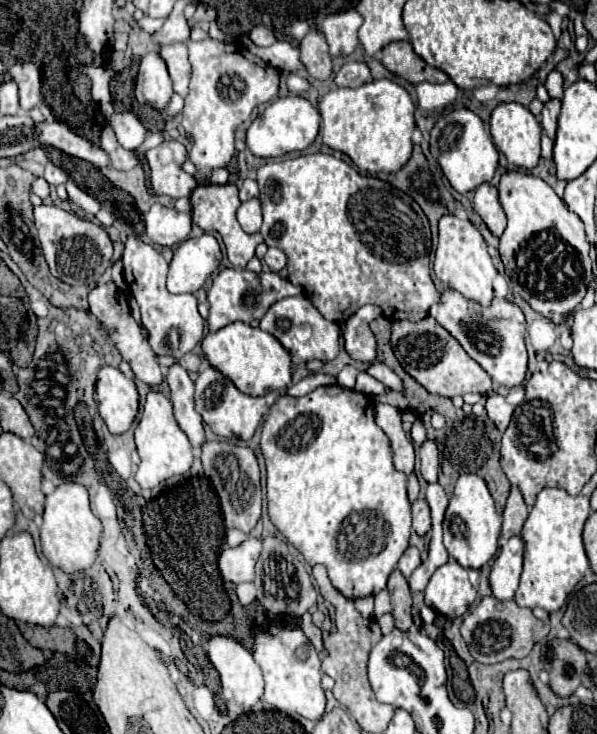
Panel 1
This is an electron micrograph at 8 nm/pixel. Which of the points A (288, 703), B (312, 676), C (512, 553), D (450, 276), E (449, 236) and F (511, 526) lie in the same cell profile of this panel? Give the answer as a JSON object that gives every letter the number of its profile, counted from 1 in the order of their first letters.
{"A":1,"B":1,"C":2,"D":3,"E":3,"F":4}

